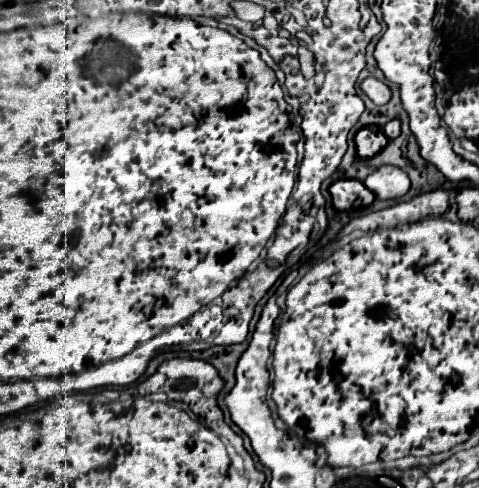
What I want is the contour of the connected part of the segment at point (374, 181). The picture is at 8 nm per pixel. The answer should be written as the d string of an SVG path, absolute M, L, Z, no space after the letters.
M383 164L365 178L365 186L371 192L375 192L377 198L387 200L387 198L401 198L411 184L409 184L409 176L401 168Z

